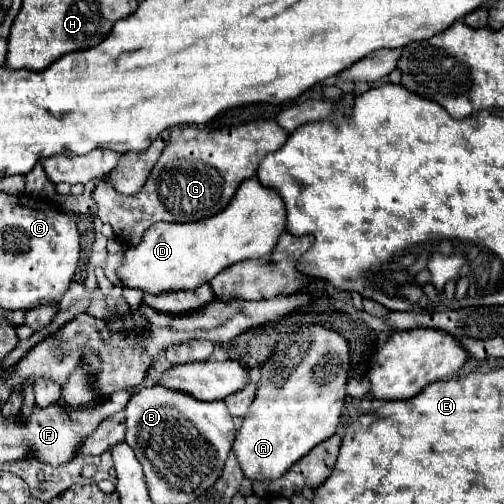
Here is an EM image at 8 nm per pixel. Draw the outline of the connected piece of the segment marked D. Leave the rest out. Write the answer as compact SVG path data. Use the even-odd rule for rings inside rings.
M252 176L238 186L232 202L218 214L198 222L158 222L148 228L142 242L138 246L130 246L124 252L118 274L126 286L134 286L154 294L164 290L196 288L240 260L264 258L272 254L284 230L284 200L276 190L266 188L256 176Z

